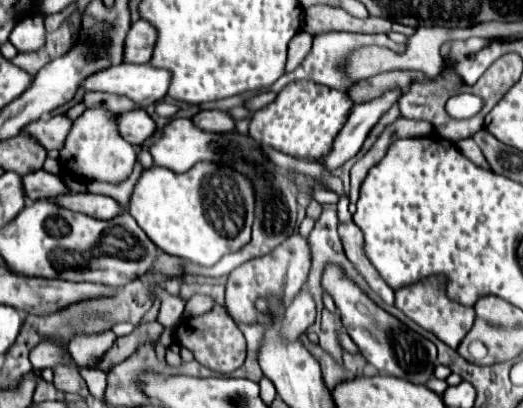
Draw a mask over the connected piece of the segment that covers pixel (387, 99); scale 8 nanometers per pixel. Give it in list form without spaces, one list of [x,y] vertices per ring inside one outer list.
[[[401,88],[389,90],[381,98],[375,98],[371,102],[353,104],[353,108],[347,116],[347,122],[343,124],[343,128],[335,136],[335,142],[333,142],[329,154],[319,158],[317,162],[323,164],[325,170],[333,172],[335,168],[339,168],[339,164],[345,164],[351,156],[355,156],[359,152],[359,148],[363,146],[369,128],[373,128],[373,124],[379,120],[379,116],[393,102],[397,102],[399,96],[401,96]]]

